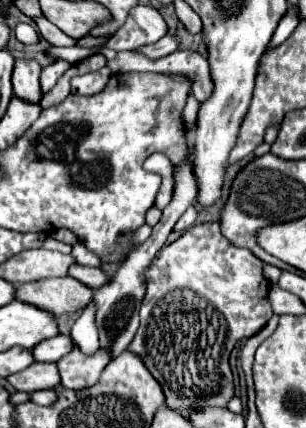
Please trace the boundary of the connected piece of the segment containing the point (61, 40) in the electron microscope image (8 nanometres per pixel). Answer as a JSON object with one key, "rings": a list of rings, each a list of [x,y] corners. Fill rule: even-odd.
{"rings":[[[39,16],[39,18],[33,18],[33,22],[37,24],[37,30],[41,34],[41,38],[45,38],[49,44],[53,46],[75,46],[77,40],[71,38],[71,36],[65,36],[63,32],[59,32],[45,16]]]}

